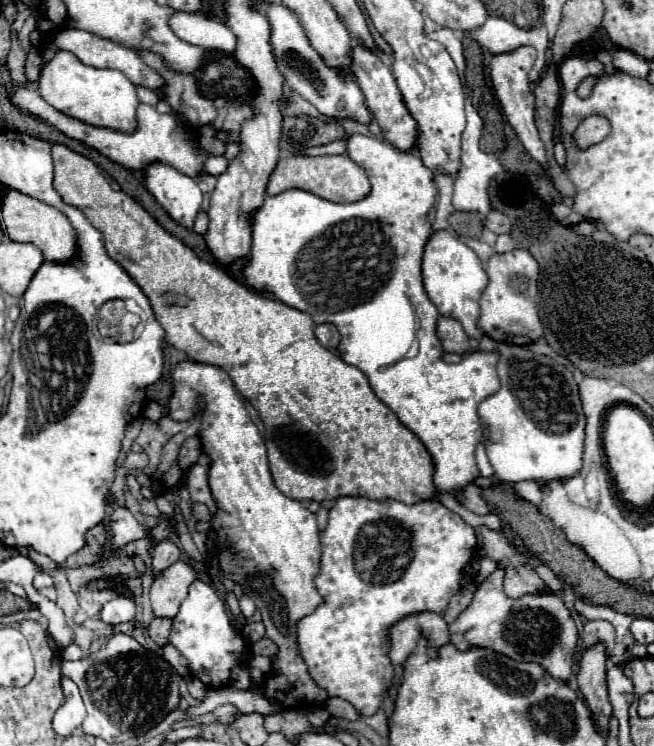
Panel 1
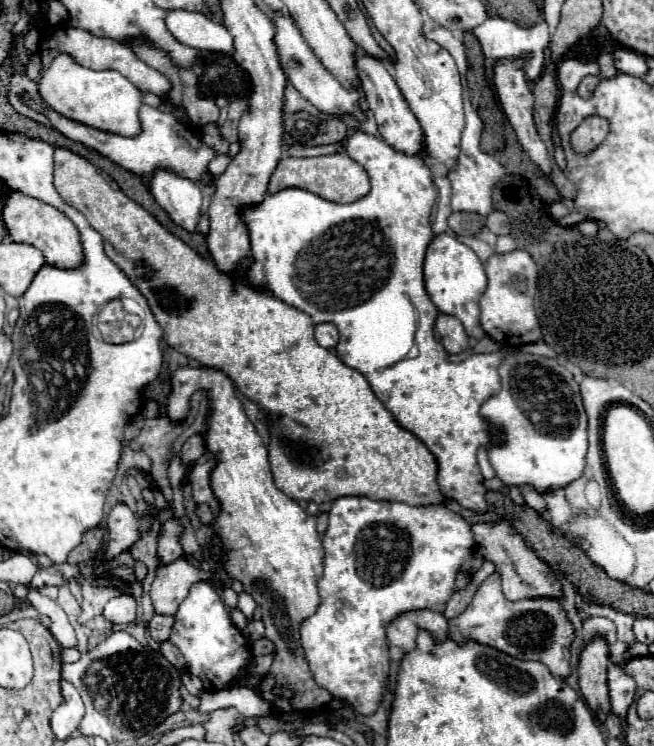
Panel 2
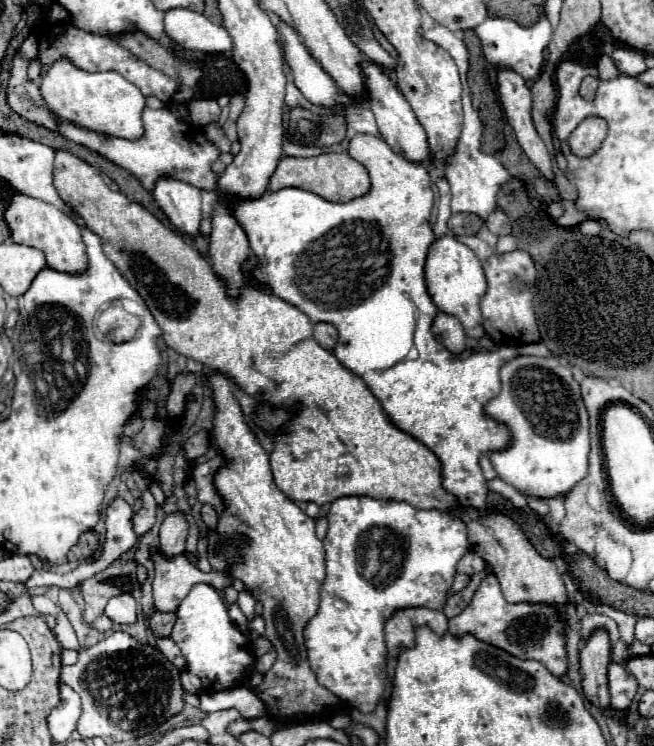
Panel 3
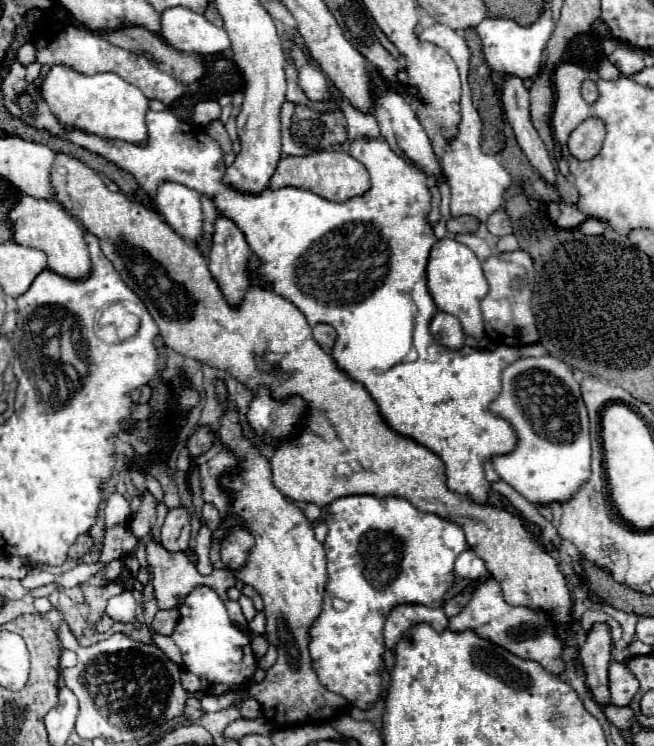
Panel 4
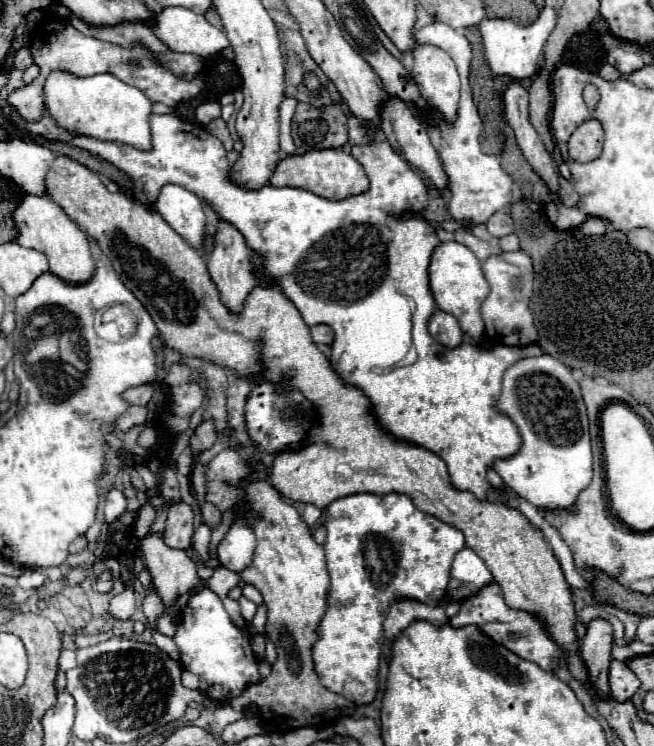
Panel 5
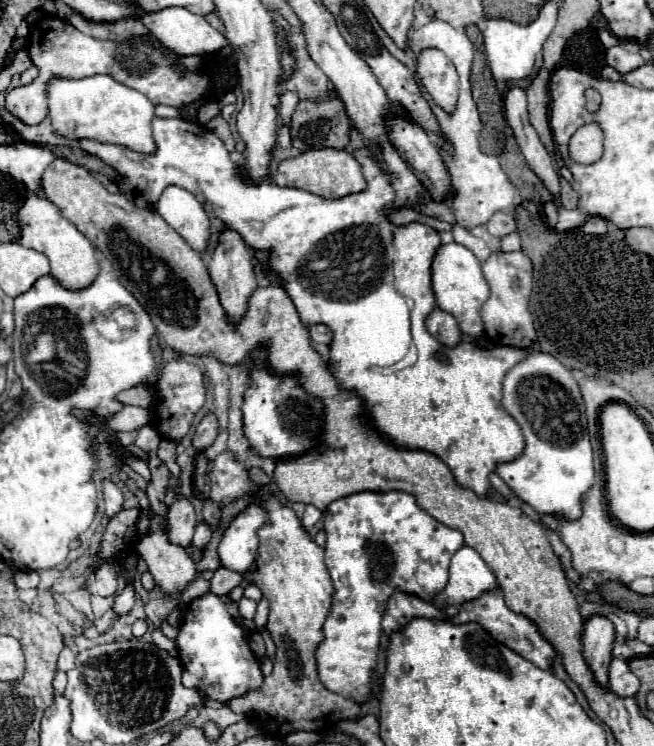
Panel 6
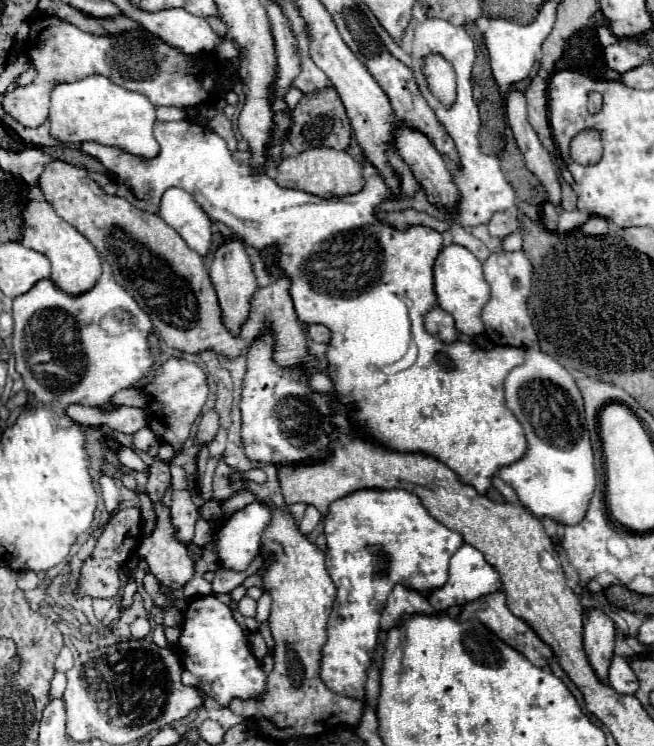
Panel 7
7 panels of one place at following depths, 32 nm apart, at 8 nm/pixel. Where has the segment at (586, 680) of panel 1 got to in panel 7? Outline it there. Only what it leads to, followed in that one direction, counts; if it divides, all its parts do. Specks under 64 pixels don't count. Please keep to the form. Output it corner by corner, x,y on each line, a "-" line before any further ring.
588,610
584,618
584,650
598,678
606,682
608,664
614,654
616,626
602,610

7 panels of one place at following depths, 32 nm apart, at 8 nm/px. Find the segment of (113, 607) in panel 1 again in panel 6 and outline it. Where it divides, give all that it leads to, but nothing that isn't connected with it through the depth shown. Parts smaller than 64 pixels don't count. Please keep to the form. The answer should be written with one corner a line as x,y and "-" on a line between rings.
128,584
124,588
124,592
120,596
116,596
116,602
114,602
114,612
116,614
126,614
130,612
130,608
134,606
134,584

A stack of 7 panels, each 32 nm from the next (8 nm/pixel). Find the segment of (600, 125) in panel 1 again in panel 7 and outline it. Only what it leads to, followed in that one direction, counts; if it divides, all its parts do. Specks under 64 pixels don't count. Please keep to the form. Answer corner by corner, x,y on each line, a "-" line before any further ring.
594,130
580,132
580,136
576,136
572,140
570,156
572,156
572,160
576,160
578,164
584,164
584,166
598,164
600,162
600,156
602,156
600,136

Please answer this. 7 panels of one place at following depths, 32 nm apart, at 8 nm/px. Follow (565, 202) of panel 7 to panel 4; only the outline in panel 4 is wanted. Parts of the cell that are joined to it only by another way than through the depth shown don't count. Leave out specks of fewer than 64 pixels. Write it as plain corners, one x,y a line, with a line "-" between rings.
558,172
558,192
560,192
560,196
562,196
562,202
566,202
566,204
576,204
576,200
578,200
578,192
576,192
576,188

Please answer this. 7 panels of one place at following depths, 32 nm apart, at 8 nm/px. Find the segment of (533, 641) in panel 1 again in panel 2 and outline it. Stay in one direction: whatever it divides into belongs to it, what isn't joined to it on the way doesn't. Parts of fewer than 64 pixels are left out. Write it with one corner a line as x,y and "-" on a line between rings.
488,576
470,606
456,618
450,620
450,638
462,642
472,638
480,644
498,648
520,660
538,660
542,662
552,676
566,678
570,674
570,642
572,642
572,624
566,618
558,600
520,600
510,602
504,598
500,588
500,576

